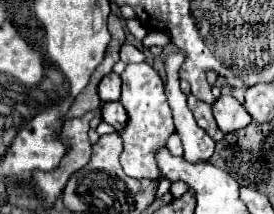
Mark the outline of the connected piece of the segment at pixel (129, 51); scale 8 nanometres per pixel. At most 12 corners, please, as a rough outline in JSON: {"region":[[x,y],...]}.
{"region":[[125,42],[121,46],[121,60],[125,64],[143,62],[137,46]]}

